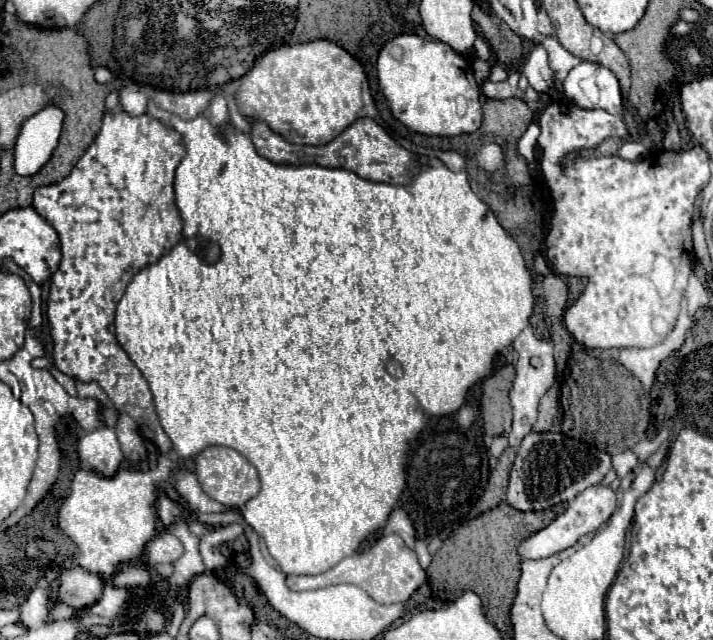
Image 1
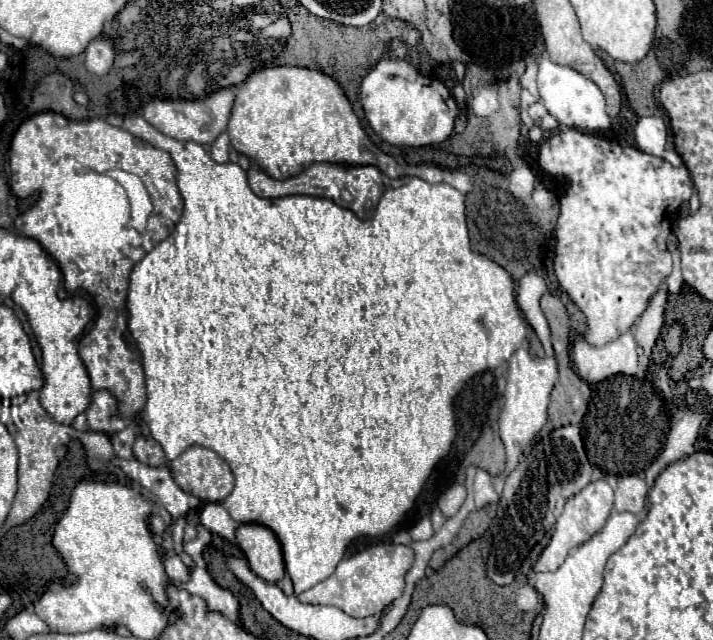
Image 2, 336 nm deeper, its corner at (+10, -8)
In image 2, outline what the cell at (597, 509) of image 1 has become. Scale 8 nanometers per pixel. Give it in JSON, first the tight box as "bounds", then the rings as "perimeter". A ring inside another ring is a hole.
{"bounds":[533,480,613,572],"perimeter":[[[597,480],[597,482],[587,484],[577,496],[573,496],[565,504],[561,516],[557,518],[551,542],[543,550],[543,554],[539,556],[539,560],[537,560],[537,564],[535,564],[533,570],[535,572],[553,572],[553,570],[557,570],[563,564],[563,560],[565,560],[565,556],[567,556],[567,552],[571,548],[587,542],[591,536],[595,536],[597,532],[603,530],[603,526],[605,526],[611,510],[613,510],[613,490],[611,490],[611,486],[605,480]]]}

